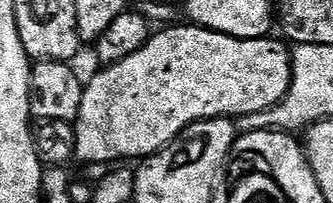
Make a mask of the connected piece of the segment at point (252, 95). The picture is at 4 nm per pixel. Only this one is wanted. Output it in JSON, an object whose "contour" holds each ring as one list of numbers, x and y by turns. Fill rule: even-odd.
{"contour":[[174,25,168,26,166,29,156,30,154,34,152,34,150,41,141,49,137,49,137,53,133,53,129,57,125,57,116,63,104,66,102,69,99,69,103,71,97,72,91,80,89,78,86,80,83,88,83,96,81,97,81,113,73,124,75,128,75,159,78,160,78,162,111,163,107,165,115,165,120,161,131,161,127,159,142,161,146,159,147,156,154,155,156,151,160,151,163,147,170,145,186,127,194,123,199,123,202,119,231,119,232,117,241,115,261,113,265,109,275,107,287,96,287,90,291,84,292,48,288,46,282,38,264,37,262,39,238,39,237,37,226,35,220,31,210,31,208,27,196,27,194,25,183,26,184,25]]}

